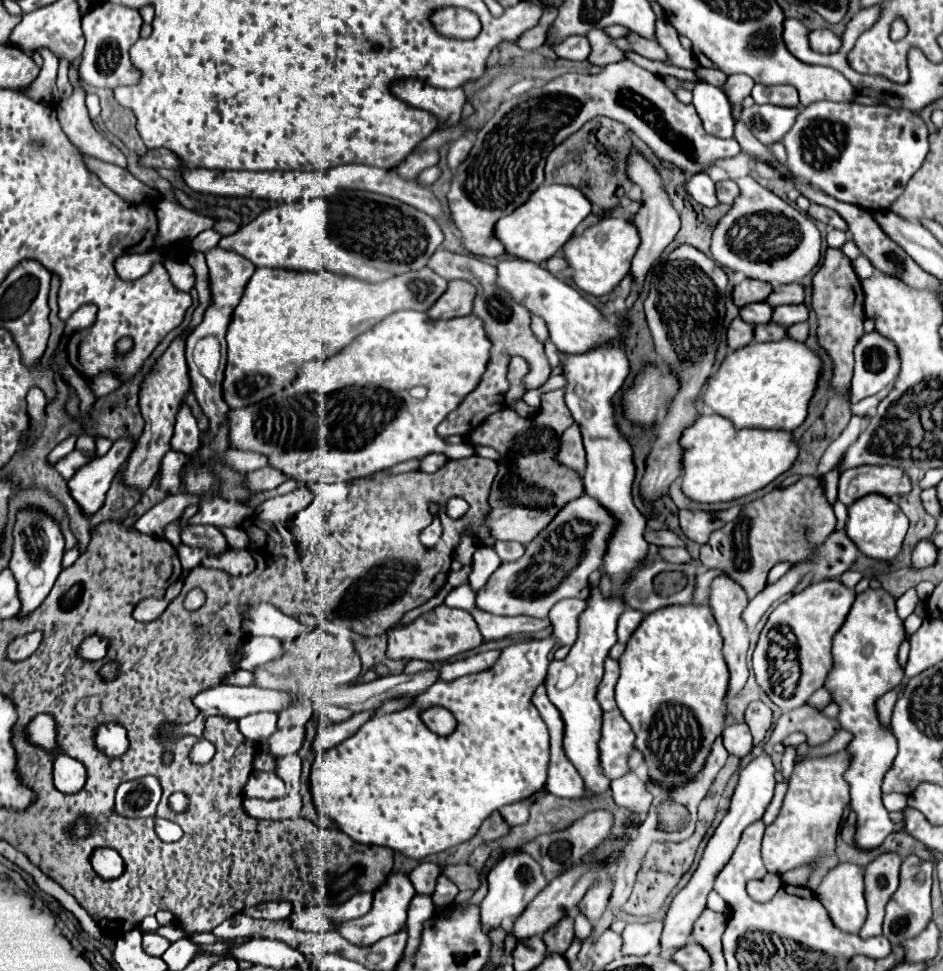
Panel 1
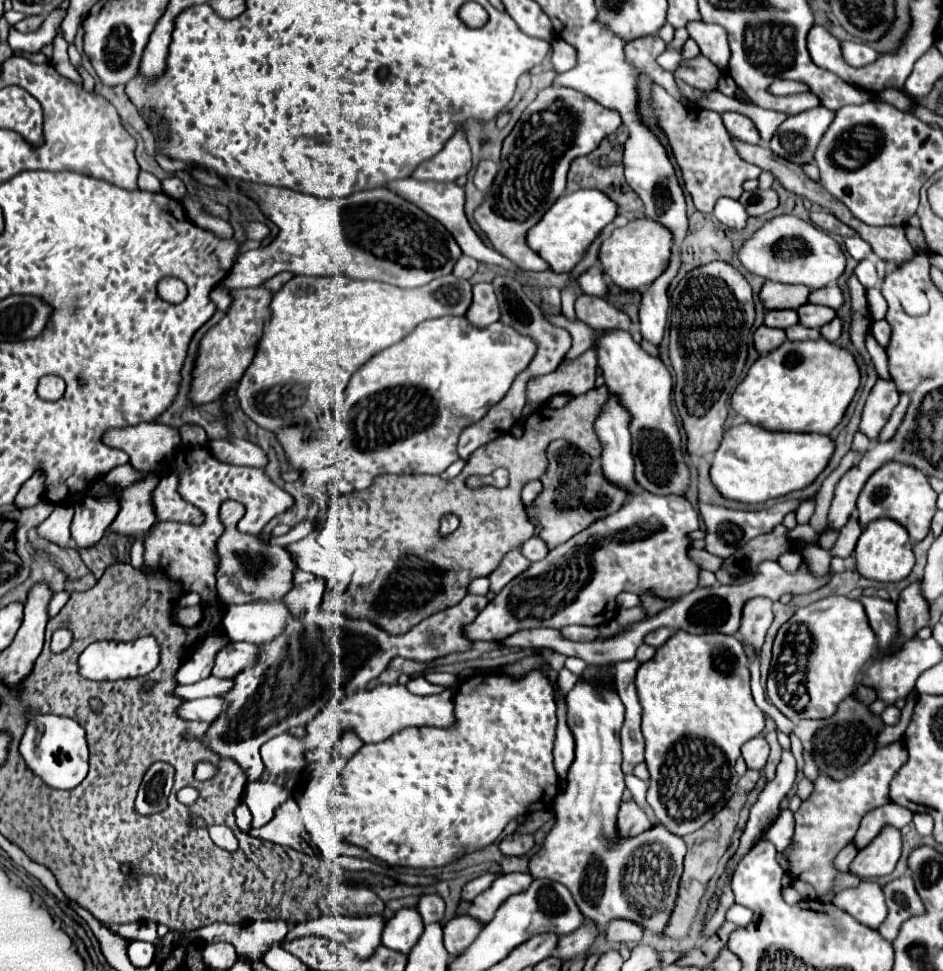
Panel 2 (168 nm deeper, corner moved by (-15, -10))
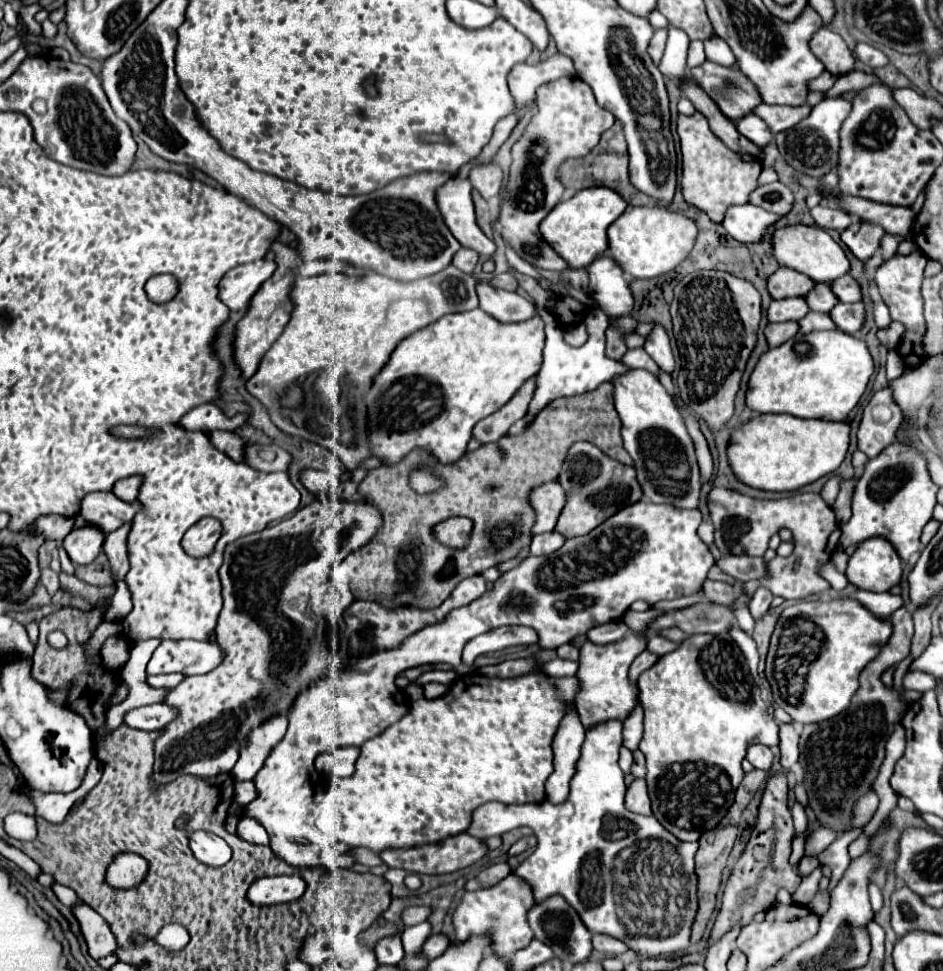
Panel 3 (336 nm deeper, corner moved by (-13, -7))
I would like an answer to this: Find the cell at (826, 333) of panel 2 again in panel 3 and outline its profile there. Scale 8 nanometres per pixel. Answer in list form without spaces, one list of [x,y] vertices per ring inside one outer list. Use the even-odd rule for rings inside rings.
[[[839,302],[831,310],[831,316],[833,316],[839,330],[843,330],[847,334],[855,334],[865,324],[865,306],[861,302],[859,304],[843,304],[843,302]]]

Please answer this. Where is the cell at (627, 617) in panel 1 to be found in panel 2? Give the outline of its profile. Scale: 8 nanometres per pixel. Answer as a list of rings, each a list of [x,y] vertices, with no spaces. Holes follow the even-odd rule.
[[[661,627],[661,629],[657,629],[657,631],[647,633],[647,637],[643,639],[643,643],[647,643],[647,645],[655,645],[655,647],[661,647],[661,645],[671,637],[671,635],[673,635],[673,631],[671,631],[671,629]]]

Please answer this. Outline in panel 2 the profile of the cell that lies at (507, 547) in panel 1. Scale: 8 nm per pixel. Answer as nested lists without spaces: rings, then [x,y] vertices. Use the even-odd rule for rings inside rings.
[[[531,537],[527,543],[521,545],[521,553],[523,553],[531,563],[535,563],[535,561],[545,559],[545,555],[549,553],[549,549],[547,549],[547,545],[543,545],[541,539]]]

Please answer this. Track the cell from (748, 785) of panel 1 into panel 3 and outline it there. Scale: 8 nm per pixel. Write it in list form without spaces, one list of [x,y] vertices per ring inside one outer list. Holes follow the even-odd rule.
[[[779,724],[779,748],[781,748],[781,766],[789,770],[799,758],[799,734],[793,724]]]

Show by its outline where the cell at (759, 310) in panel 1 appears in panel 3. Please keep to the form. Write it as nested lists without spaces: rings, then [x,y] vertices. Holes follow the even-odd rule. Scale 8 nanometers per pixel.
[[[793,296],[785,300],[773,300],[769,306],[769,320],[771,322],[789,322],[801,320],[809,312],[809,304],[805,304],[803,296]]]

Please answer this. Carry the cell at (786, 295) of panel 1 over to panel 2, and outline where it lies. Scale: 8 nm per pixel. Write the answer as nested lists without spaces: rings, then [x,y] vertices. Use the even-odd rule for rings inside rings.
[[[829,285],[829,287],[823,287],[823,289],[811,291],[809,303],[825,305],[825,307],[831,307],[831,309],[839,309],[843,305],[843,295],[841,295],[837,285]]]

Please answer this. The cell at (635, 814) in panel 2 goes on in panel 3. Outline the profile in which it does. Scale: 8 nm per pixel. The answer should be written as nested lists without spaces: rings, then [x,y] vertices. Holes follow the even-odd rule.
[[[633,780],[633,782],[631,782],[631,786],[627,788],[625,806],[627,806],[631,812],[637,812],[637,814],[645,814],[645,816],[651,814],[651,804],[649,804],[645,780]]]

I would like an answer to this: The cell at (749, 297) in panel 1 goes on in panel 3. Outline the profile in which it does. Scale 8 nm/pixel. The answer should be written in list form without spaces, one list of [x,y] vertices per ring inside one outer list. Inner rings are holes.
[[[779,266],[777,272],[771,274],[769,284],[767,284],[773,300],[781,300],[781,298],[789,298],[789,296],[805,296],[813,286],[815,286],[815,282],[809,276],[805,276],[797,270],[789,270],[785,266]]]

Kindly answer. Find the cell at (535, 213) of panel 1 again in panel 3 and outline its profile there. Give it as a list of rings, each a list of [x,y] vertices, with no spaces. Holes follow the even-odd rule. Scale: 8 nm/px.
[[[585,188],[573,198],[559,202],[549,216],[541,222],[541,236],[553,246],[553,250],[563,256],[571,268],[589,266],[599,254],[609,246],[607,228],[625,212],[627,202],[609,188]]]

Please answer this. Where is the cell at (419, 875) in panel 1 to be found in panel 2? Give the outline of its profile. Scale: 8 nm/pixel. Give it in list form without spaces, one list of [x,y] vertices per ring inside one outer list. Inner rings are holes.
[[[431,893],[431,895],[421,895],[417,911],[423,917],[423,923],[433,923],[433,921],[441,921],[443,913],[445,913],[445,901],[441,899],[441,895]]]

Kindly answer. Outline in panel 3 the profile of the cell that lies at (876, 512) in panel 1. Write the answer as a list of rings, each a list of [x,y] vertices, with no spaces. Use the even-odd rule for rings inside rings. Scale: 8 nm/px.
[[[869,538],[849,558],[845,576],[857,590],[887,592],[901,582],[901,558],[885,538]]]

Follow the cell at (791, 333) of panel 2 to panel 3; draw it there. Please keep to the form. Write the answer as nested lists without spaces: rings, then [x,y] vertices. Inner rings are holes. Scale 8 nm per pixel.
[[[809,312],[803,320],[799,320],[801,332],[813,332],[813,330],[833,330],[835,322],[831,320],[829,314],[821,312]]]

